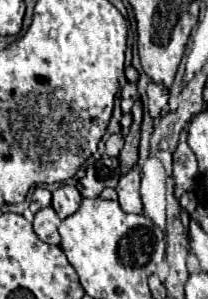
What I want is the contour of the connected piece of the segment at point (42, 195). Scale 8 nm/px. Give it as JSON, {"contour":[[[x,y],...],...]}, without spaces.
{"contour":[[[35,188],[33,190],[33,198],[31,198],[31,212],[37,214],[41,208],[47,208],[51,204],[51,192],[47,188]]]}

